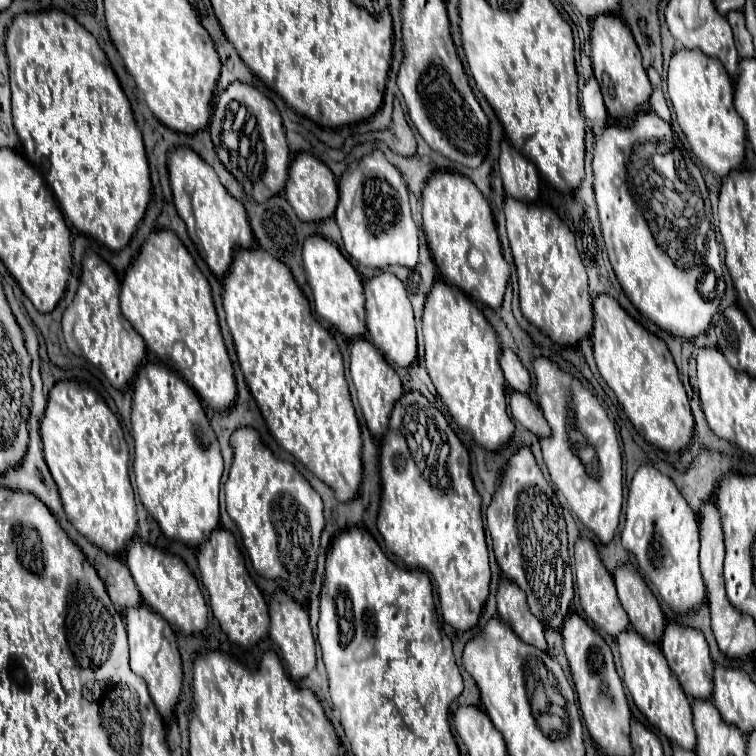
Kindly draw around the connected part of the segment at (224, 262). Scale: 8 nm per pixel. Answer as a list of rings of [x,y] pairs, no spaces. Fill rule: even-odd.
[[[187,146],[173,148],[169,156],[169,180],[175,208],[187,224],[189,238],[193,240],[201,258],[207,262],[213,274],[223,276],[231,266],[235,248],[251,248],[255,242],[245,208],[223,188],[223,184],[215,176],[215,170]]]

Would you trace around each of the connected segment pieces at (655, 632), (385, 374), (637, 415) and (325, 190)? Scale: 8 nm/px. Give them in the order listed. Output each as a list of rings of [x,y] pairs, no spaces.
[[[619,564],[613,572],[613,578],[631,626],[647,642],[659,644],[665,630],[665,616],[641,574],[631,564]]]
[[[367,338],[351,340],[351,366],[349,366],[349,370],[351,370],[353,384],[357,388],[357,400],[359,400],[359,406],[363,410],[365,422],[367,422],[367,426],[375,438],[383,438],[387,424],[389,424],[391,408],[403,394],[401,378],[387,364],[387,360],[383,360],[383,354]]]
[[[599,294],[593,300],[593,316],[595,322],[591,330],[591,342],[599,374],[615,392],[635,430],[649,444],[665,452],[679,452],[687,448],[695,422],[691,416],[687,392],[679,380],[679,370],[667,344],[655,334],[649,334],[649,330],[635,322],[621,308],[621,304],[607,294]]]
[[[301,152],[301,154],[297,154],[297,158],[293,160],[293,164],[289,168],[289,178],[287,178],[287,186],[285,186],[285,198],[289,200],[289,204],[293,206],[293,210],[297,212],[297,216],[303,222],[327,220],[327,218],[331,218],[335,214],[337,200],[339,200],[335,176],[317,156],[309,154],[309,152]]]

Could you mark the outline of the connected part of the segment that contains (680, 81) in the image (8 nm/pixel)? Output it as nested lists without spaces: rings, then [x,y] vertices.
[[[681,48],[669,62],[667,92],[693,154],[719,178],[735,170],[745,158],[745,122],[733,106],[733,82],[723,64],[703,52]]]

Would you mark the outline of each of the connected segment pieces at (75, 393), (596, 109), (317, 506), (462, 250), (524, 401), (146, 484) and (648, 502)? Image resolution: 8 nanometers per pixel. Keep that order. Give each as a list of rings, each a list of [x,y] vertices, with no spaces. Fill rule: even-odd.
[[[61,380],[49,392],[41,418],[45,462],[73,526],[107,554],[117,554],[137,532],[135,494],[129,482],[129,448],[119,420],[89,384]]]
[[[593,76],[587,80],[587,84],[583,88],[581,104],[583,104],[583,112],[585,112],[587,120],[591,120],[593,124],[599,124],[599,126],[603,126],[607,122],[609,114],[607,114],[607,108],[603,104],[603,96],[601,96],[599,84],[597,84],[597,80]]]
[[[237,428],[231,436],[231,448],[235,458],[229,480],[225,482],[227,512],[241,530],[253,568],[265,578],[283,578],[291,584],[311,580],[319,536],[325,526],[321,496],[293,464],[273,456],[255,428]],[[281,548],[285,548],[285,552]]]
[[[441,170],[427,180],[421,204],[427,246],[445,280],[473,300],[481,300],[489,308],[499,308],[509,282],[509,266],[501,254],[495,220],[485,196],[471,178]]]
[[[513,392],[509,406],[511,406],[513,418],[517,422],[521,422],[527,430],[531,430],[537,436],[549,436],[551,434],[551,428],[549,428],[545,416],[541,414],[539,406],[531,402],[531,398],[527,394]]]
[[[147,362],[145,366],[141,366],[133,382],[131,424],[135,438],[133,472],[143,506],[159,522],[165,536],[193,546],[203,544],[219,526],[219,490],[223,476],[223,456],[199,396],[175,370],[157,362]]]
[[[643,464],[629,486],[627,520],[621,532],[623,546],[637,558],[639,572],[657,588],[661,598],[679,614],[695,610],[705,600],[699,570],[699,524],[671,478],[655,466]]]

